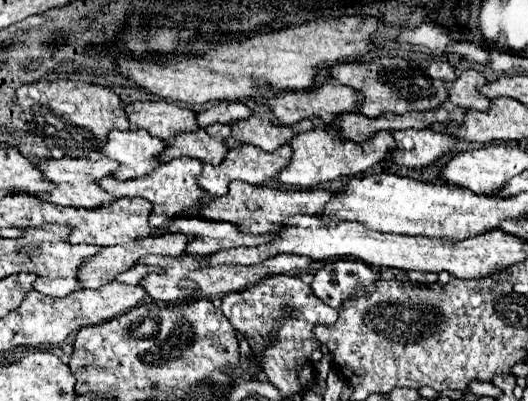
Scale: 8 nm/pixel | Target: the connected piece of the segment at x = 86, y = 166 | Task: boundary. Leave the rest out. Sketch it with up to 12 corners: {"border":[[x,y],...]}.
{"border":[[112,159],[46,161],[38,165],[56,183],[36,197],[74,209],[114,203],[100,187],[118,163]]}

